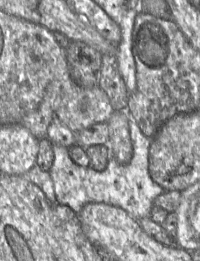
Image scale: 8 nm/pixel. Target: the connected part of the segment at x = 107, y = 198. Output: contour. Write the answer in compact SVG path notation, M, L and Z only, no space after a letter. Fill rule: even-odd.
M129 116L129 130L133 145L132 159L127 164L120 164L111 155L103 171L97 171L91 166L77 165L69 155L69 148L53 145L54 160L48 172L54 184L58 204L67 205L78 214L87 203L106 203L124 209L136 220L150 217L155 198L164 193L165 189L154 182L149 173L149 149L152 138L143 134L132 116Z

